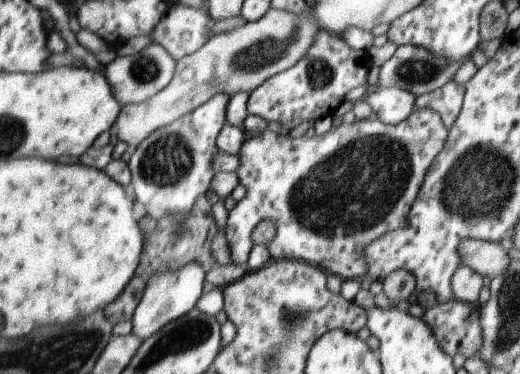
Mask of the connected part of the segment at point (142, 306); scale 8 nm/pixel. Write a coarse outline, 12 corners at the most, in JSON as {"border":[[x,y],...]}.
{"border":[[200,262],[156,272],[132,317],[145,341],[194,310],[207,272]]}

